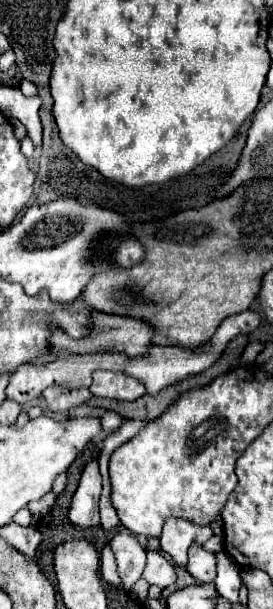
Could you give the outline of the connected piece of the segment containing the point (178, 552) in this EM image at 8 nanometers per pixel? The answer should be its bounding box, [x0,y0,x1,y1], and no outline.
[160,518,212,566]

